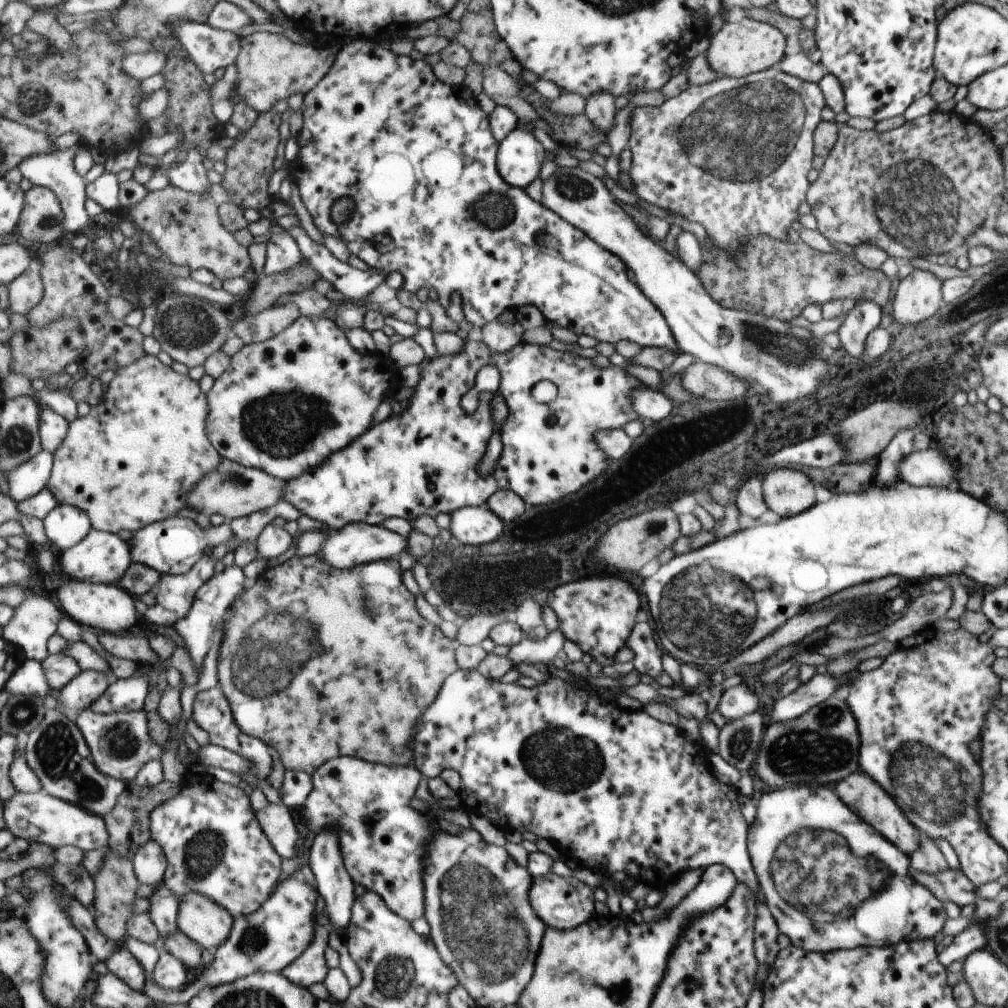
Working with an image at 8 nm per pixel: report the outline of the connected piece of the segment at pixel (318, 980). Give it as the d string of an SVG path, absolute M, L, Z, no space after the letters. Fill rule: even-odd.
M316 924L315 930L315 937L307 951L282 972L290 982L307 988L324 983L331 970L327 963L329 928Z

